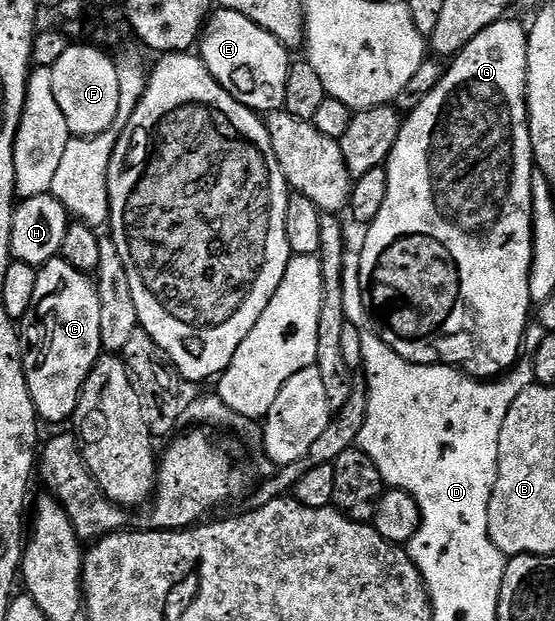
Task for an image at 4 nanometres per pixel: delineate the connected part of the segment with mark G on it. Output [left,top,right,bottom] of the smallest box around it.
[359,19,536,379]

